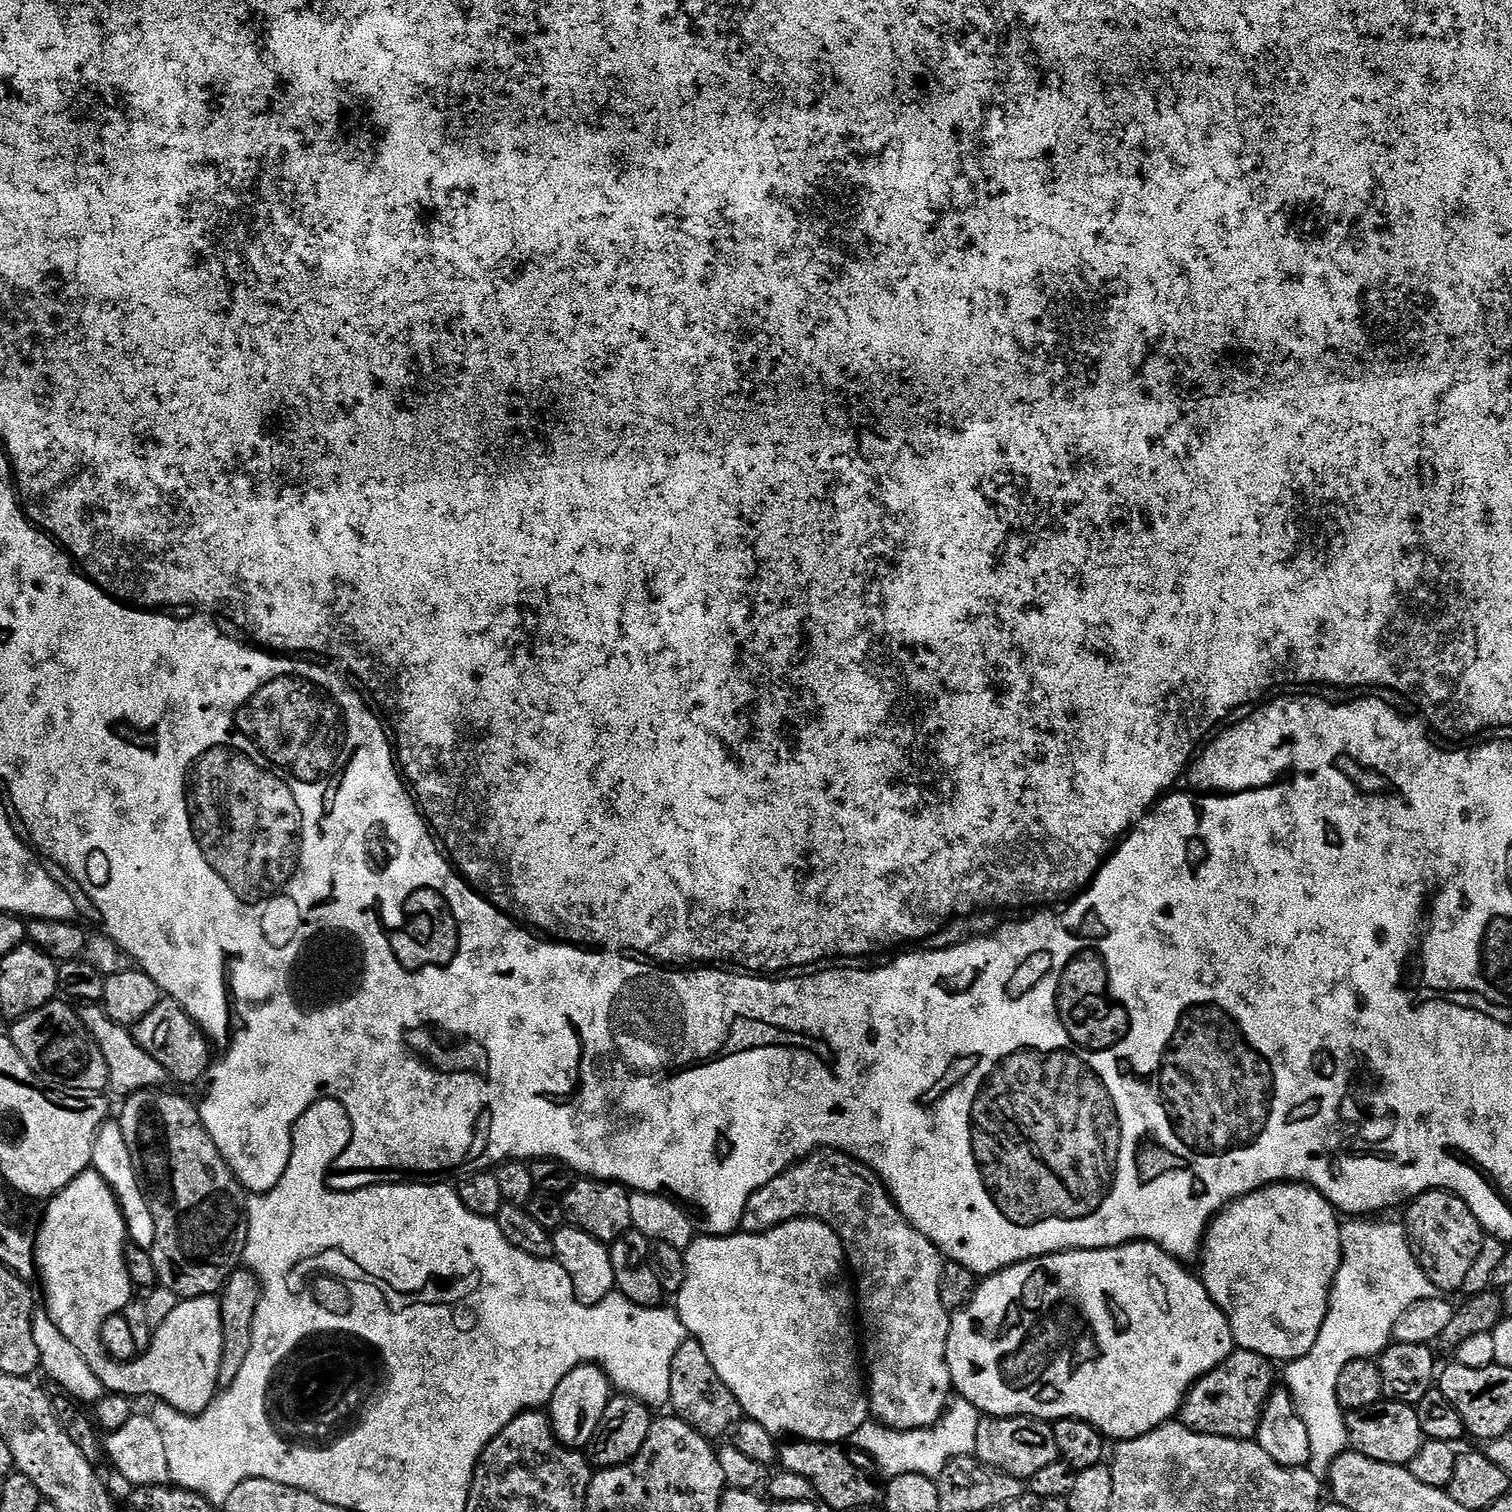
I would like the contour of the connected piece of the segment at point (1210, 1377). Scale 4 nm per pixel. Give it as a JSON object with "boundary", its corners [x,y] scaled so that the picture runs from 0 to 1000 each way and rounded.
{"boundary":[[[815,893],[802,907],[788,916],[779,935],[780,941],[795,948],[803,948],[808,951],[827,952],[833,945],[833,938],[839,924],[843,920],[841,915],[845,913],[842,900],[835,896]]]}

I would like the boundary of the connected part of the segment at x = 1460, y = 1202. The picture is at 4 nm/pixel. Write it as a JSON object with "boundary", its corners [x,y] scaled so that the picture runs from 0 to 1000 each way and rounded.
{"boundary":[[[948,787],[941,788],[931,797],[931,802],[927,805],[930,813],[931,823],[935,832],[940,837],[940,840],[948,848],[950,855],[965,855],[970,848],[970,843],[975,832],[978,832],[978,827],[980,827],[982,819],[981,812],[978,806],[970,798],[970,795],[961,788]]]}

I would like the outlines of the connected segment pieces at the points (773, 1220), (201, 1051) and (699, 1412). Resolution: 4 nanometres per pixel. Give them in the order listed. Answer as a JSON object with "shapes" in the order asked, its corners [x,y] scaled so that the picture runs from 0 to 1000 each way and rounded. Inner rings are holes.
{"shapes":[[[[552,761],[538,762],[496,790],[489,812],[493,815],[506,815],[523,807],[542,807],[549,811],[558,823],[558,830],[567,853],[567,873],[570,876],[570,894],[573,897],[573,920],[576,936],[581,941],[593,944],[595,947],[617,944],[627,933],[631,923],[628,903],[626,901],[626,888],[630,871],[623,864],[623,856],[620,856],[620,848],[625,837],[623,829],[595,802],[577,773]]],[[[107,660],[104,665],[102,665],[102,668],[97,671],[97,673],[94,673],[94,676],[89,678],[89,685],[91,692],[94,692],[94,694],[97,694],[99,700],[103,700],[114,715],[132,718],[137,712],[138,705],[142,698],[139,688],[132,677],[128,676],[128,673],[126,673],[126,671],[123,671],[123,668],[120,668],[118,663]]],[[[453,885],[451,890],[448,890],[448,896],[446,896],[446,901],[443,903],[443,931],[470,954],[474,954],[476,950],[481,950],[491,938],[488,925],[485,925],[480,914],[475,911],[475,906],[472,906],[470,898],[467,898],[467,893],[457,885]]]]}

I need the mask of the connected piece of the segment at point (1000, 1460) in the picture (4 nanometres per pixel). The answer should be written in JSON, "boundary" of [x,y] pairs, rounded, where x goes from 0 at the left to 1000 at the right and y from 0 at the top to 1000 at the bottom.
{"boundary":[[[651,936],[647,940],[647,954],[644,962],[650,968],[678,980],[684,975],[687,975],[687,972],[690,972],[701,965],[696,942],[692,939],[685,939],[683,937]]]}

